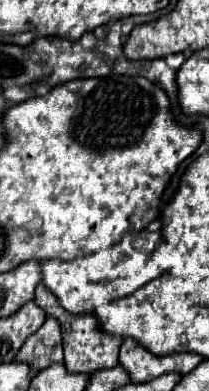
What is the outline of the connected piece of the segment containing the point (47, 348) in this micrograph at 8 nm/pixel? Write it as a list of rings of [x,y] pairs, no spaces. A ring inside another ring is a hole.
[[[46,317],[44,325],[34,335],[30,335],[26,343],[20,347],[16,359],[28,363],[38,371],[50,367],[52,363],[62,363],[64,351],[62,351],[62,335],[58,321]]]

